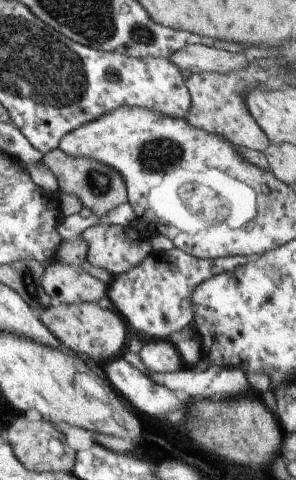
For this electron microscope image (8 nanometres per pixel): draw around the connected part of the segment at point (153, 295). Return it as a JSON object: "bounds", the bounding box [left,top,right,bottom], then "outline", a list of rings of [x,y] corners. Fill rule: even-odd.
{"bounds":[106,248,256,341],"outline":[[[177,248],[166,252],[151,252],[137,267],[113,276],[112,282],[106,286],[106,296],[121,314],[130,332],[145,334],[153,340],[168,341],[173,332],[181,331],[183,327],[190,329],[190,295],[197,284],[255,260],[256,256],[197,259]]]}

